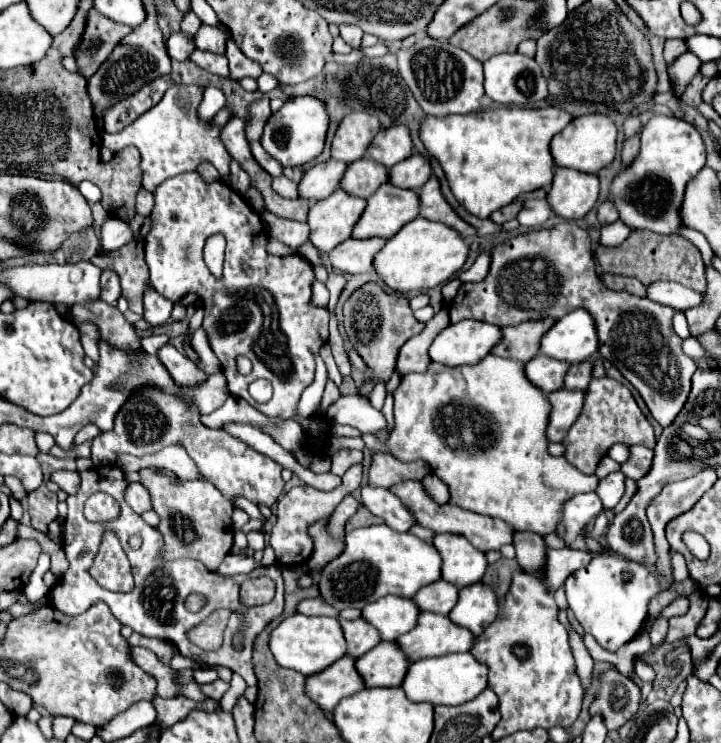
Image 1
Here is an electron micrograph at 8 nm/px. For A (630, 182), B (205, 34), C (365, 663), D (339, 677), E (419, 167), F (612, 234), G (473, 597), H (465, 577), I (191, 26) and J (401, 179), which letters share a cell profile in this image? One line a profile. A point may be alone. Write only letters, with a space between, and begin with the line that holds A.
A
B
C
D
E J
F
G
H
I

